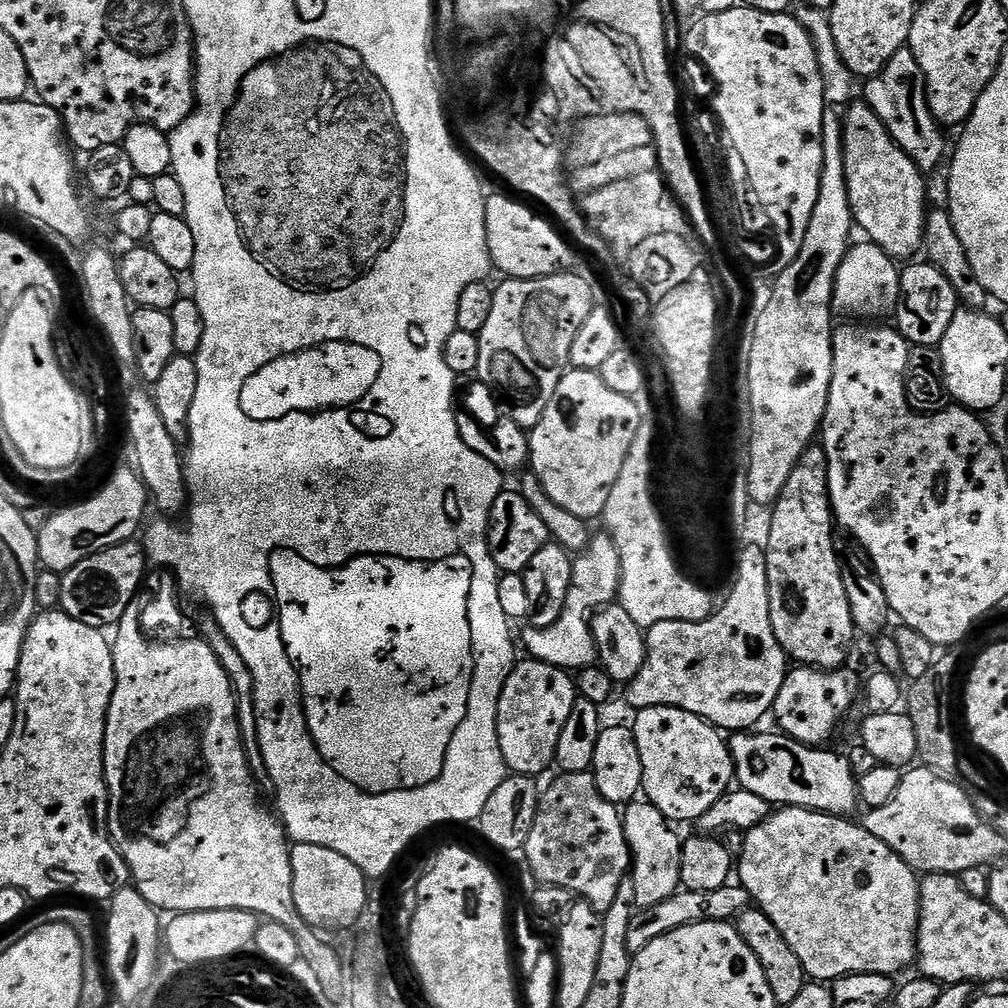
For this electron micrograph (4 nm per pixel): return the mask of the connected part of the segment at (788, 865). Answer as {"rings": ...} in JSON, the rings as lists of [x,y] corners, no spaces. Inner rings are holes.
{"rings":[[[780,806],[765,818],[758,826],[744,833],[744,847],[738,859],[738,883],[748,891],[749,897],[763,910],[766,918],[778,926],[782,938],[786,938],[790,950],[798,954],[798,962],[802,962],[804,972],[816,982],[831,982],[841,976],[849,976],[855,972],[869,972],[895,977],[896,972],[917,963],[916,931],[920,921],[920,880],[916,869],[911,868],[903,858],[894,854],[886,842],[878,842],[874,834],[870,834],[859,823],[851,824],[851,819],[842,816],[830,816],[827,812],[813,812],[811,808],[789,808]]]}

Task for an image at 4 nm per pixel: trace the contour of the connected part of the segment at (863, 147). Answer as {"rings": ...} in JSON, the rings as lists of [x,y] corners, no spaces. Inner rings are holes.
{"rings":[[[852,102],[844,112],[844,169],[846,170],[846,190],[850,194],[850,210],[857,229],[865,232],[867,239],[877,249],[896,260],[908,262],[915,252],[921,251],[924,242],[924,217],[930,211],[928,192],[924,189],[925,173],[892,140],[884,123],[874,114],[868,103]]]}

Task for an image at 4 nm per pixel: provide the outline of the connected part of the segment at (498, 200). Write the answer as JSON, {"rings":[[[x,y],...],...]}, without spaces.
{"rings":[[[489,195],[486,199],[486,242],[493,269],[497,273],[505,272],[503,275],[513,280],[542,278],[571,269],[569,241],[555,227],[552,229],[542,217],[535,216],[527,208],[527,203],[524,204],[508,196]]]}

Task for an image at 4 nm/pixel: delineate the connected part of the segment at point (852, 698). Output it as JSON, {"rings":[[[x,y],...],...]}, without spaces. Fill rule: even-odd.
{"rings":[[[793,667],[782,682],[782,690],[778,690],[778,698],[772,707],[774,717],[780,723],[779,731],[799,744],[827,745],[832,731],[839,726],[848,708],[858,704],[862,692],[862,676],[851,672],[850,668]]]}

